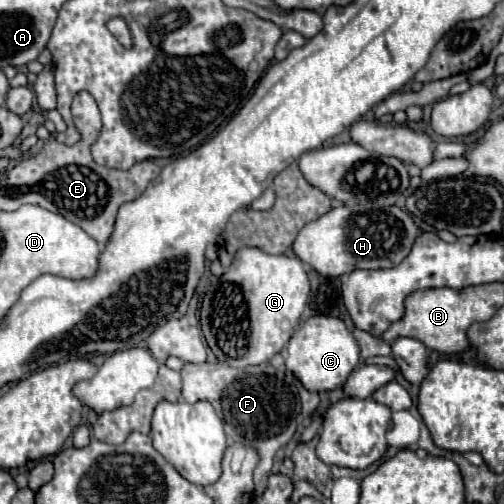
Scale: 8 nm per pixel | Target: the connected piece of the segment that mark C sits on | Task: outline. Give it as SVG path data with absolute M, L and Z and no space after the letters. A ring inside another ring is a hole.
M315 315L309 317L291 337L289 341L289 357L285 361L287 369L303 383L309 391L331 391L341 387L349 373L359 363L359 345L353 333L345 327L343 319L331 315Z

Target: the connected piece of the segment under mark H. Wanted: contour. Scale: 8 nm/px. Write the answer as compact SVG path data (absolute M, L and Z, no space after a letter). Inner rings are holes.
M361 203L355 209L341 205L305 225L293 243L293 251L321 277L341 277L355 269L397 267L409 255L421 233L411 215L397 205Z

